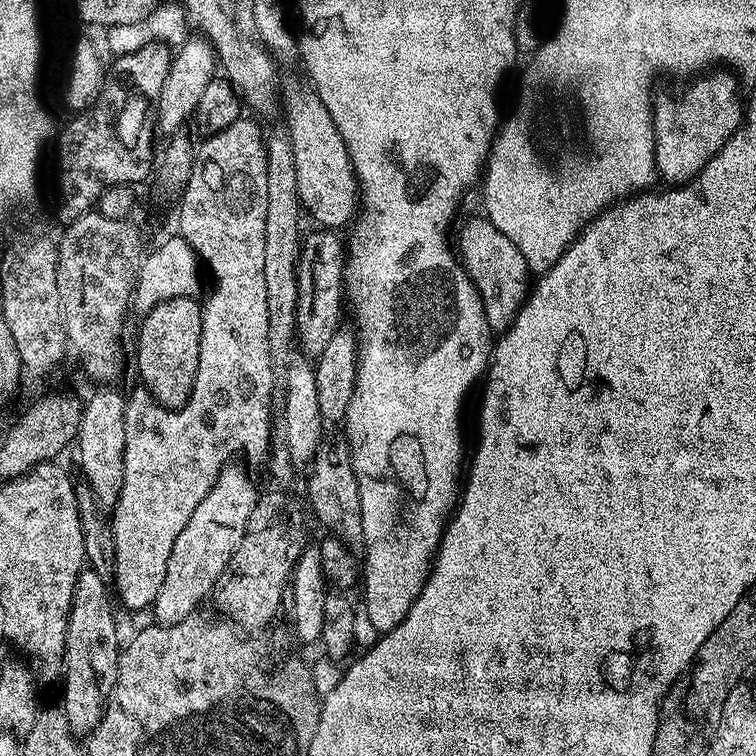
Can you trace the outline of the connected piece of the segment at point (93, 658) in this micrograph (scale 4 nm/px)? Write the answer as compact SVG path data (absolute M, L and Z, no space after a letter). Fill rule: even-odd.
M81 571L74 582L74 592L68 610L62 665L62 711L70 730L77 738L87 738L96 729L106 699L105 689L100 689L100 683L104 679L107 681L115 673L118 659L116 620L112 617L112 604L108 601L104 582L105 579L96 572Z

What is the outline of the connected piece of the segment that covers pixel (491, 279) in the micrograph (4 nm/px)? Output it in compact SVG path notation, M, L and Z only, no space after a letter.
M480 214L461 222L456 236L454 232L454 244L458 249L460 266L476 288L477 295L480 296L489 329L507 328L516 316L516 311L523 303L530 286L530 269L526 258L522 258L518 248L510 242L510 238L506 238L506 234L502 234Z

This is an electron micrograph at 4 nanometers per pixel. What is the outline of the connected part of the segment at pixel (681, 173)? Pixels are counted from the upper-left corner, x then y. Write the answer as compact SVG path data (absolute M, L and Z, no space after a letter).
M708 70L685 84L680 96L676 92L659 93L652 106L656 171L672 186L693 180L736 133L742 119L742 104L736 101L738 80L731 71Z

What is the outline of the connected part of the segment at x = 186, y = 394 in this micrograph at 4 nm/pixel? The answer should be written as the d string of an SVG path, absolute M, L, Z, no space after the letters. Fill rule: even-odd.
M179 296L158 302L149 312L143 313L140 333L136 336L136 368L140 371L139 383L147 388L151 399L164 408L180 408L190 398L194 378L198 370L198 346L200 345L201 305L191 296Z

